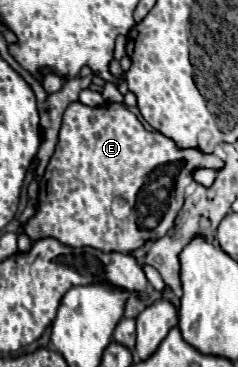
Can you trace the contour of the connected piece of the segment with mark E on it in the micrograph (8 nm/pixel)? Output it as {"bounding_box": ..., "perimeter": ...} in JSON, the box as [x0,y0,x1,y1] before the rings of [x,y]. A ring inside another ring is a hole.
{"bounding_box":[26,101,222,253],"perimeter":[[[74,101],[64,111],[60,139],[46,167],[46,173],[40,179],[38,209],[26,225],[26,233],[32,241],[40,237],[54,237],[72,247],[88,245],[100,251],[132,253],[144,243],[160,239],[172,229],[174,219],[184,205],[184,189],[188,187],[188,179],[192,179],[192,173],[198,167],[220,169],[222,159],[196,151],[192,147],[180,149],[166,135],[160,135],[158,131],[146,131],[138,117],[128,111],[124,103],[104,103],[100,107],[88,107],[80,101]],[[114,197],[122,197],[130,203],[132,211],[126,219],[116,219],[110,213]]]}

